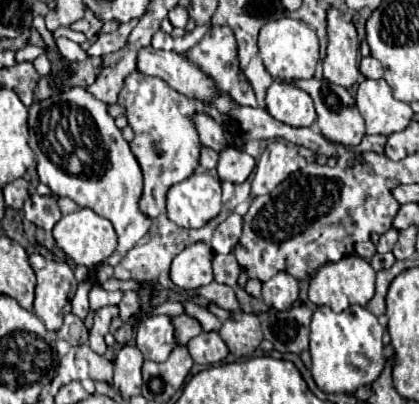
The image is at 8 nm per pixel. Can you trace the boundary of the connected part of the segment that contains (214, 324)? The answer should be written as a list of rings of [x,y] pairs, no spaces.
[[[187,301],[187,303],[183,303],[183,305],[185,305],[185,313],[187,313],[189,317],[197,319],[197,321],[201,323],[203,331],[219,331],[219,329],[221,329],[221,321],[219,321],[215,315],[211,315],[205,307],[199,307],[199,305],[191,303],[191,301]]]

